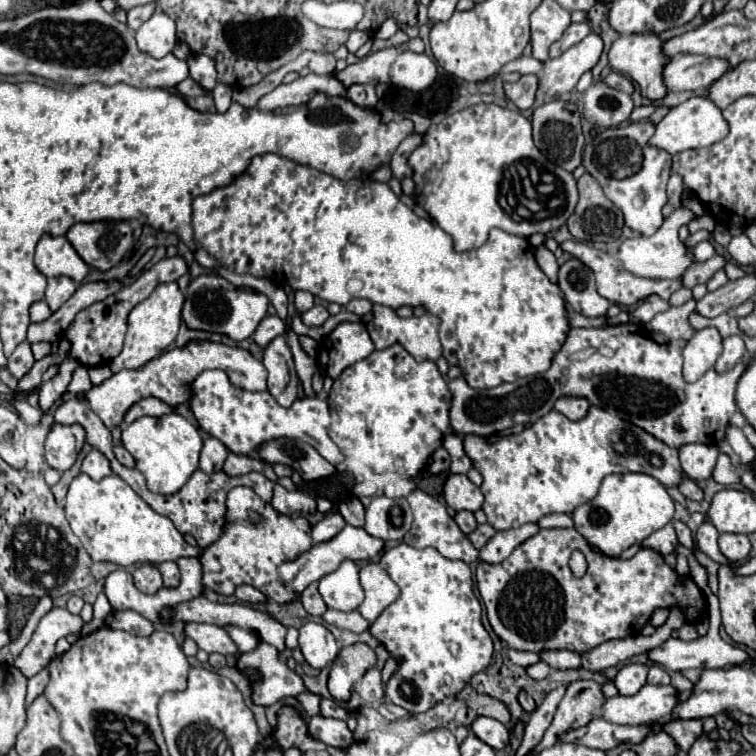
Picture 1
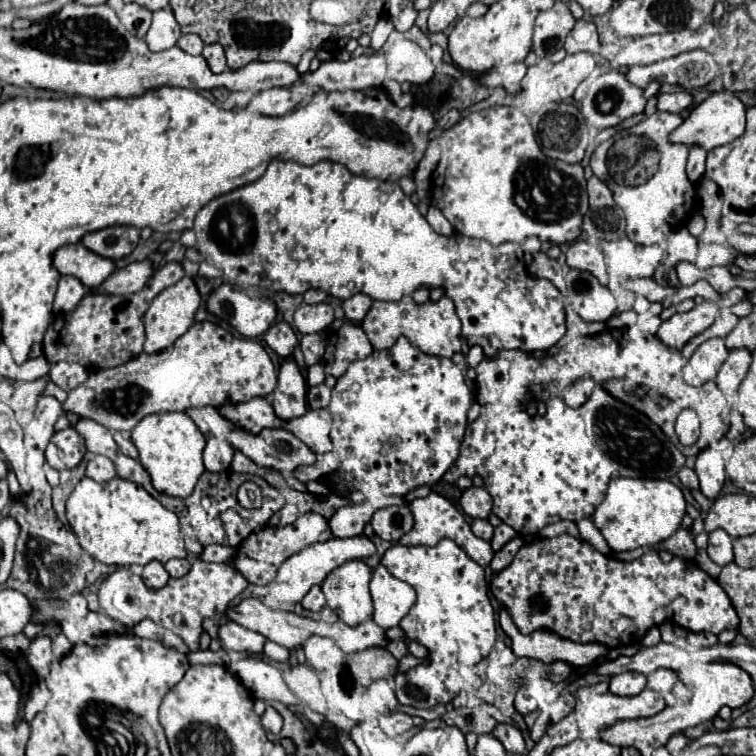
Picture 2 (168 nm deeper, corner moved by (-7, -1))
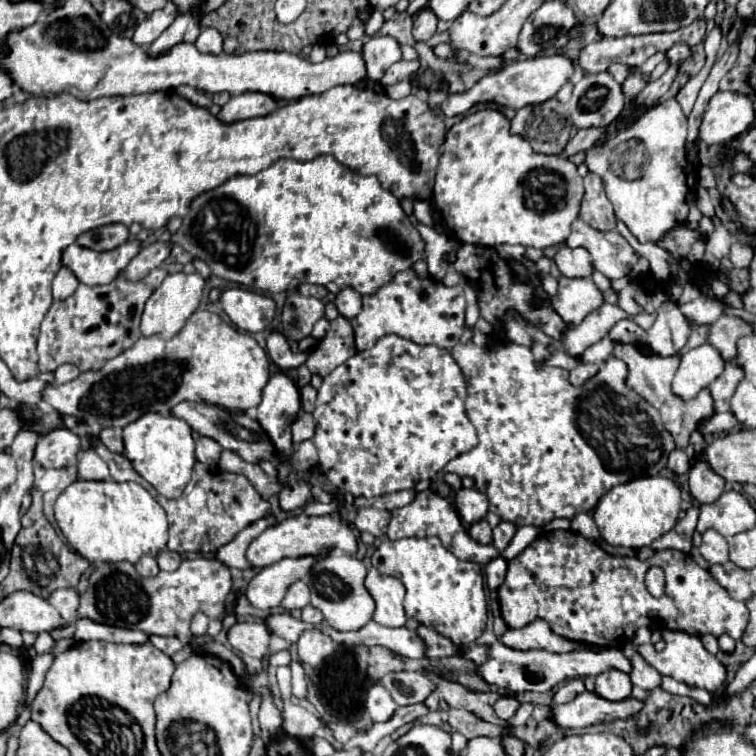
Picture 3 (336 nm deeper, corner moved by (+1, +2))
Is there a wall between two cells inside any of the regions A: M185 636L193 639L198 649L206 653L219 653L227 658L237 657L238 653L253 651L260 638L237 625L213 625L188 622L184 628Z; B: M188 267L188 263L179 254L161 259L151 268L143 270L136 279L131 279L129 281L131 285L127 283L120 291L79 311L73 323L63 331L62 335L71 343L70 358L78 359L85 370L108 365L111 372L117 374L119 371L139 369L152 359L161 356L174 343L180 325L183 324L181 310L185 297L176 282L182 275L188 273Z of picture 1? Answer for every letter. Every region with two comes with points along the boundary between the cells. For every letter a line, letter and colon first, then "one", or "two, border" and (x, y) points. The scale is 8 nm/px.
A: two, border (224, 626), (223, 629), (239, 652)
B: two, border (175, 282), (161, 282), (130, 311), (122, 348), (108, 365)

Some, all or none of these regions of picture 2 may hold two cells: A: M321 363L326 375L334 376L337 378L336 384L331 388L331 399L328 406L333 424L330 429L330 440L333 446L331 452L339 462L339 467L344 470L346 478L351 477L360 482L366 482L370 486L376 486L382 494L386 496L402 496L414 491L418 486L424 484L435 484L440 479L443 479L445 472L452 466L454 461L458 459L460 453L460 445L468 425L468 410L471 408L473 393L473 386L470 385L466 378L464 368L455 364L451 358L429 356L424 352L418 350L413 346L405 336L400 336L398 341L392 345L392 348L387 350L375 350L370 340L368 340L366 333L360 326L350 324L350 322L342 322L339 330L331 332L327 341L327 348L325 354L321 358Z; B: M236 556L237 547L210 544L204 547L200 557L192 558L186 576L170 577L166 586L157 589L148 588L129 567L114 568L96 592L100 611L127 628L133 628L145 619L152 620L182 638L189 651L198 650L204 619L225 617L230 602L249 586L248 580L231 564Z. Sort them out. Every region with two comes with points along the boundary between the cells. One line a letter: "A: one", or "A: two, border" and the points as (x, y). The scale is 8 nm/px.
A: two, border (374, 348), (365, 357), (351, 362), (339, 378)
B: two, border (200, 558), (206, 561), (228, 561), (230, 563)

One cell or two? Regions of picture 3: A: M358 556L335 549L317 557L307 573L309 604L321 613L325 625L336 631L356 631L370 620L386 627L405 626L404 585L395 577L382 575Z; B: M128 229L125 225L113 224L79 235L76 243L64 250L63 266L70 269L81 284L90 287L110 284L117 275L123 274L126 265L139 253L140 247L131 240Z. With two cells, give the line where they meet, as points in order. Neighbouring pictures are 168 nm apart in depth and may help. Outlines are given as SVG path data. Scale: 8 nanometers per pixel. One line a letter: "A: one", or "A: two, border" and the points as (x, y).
A: two, border (368, 566), (363, 584), (373, 600), (374, 610), (371, 616), (372, 619)
B: two, border (131, 240), (107, 250), (94, 250), (75, 243)

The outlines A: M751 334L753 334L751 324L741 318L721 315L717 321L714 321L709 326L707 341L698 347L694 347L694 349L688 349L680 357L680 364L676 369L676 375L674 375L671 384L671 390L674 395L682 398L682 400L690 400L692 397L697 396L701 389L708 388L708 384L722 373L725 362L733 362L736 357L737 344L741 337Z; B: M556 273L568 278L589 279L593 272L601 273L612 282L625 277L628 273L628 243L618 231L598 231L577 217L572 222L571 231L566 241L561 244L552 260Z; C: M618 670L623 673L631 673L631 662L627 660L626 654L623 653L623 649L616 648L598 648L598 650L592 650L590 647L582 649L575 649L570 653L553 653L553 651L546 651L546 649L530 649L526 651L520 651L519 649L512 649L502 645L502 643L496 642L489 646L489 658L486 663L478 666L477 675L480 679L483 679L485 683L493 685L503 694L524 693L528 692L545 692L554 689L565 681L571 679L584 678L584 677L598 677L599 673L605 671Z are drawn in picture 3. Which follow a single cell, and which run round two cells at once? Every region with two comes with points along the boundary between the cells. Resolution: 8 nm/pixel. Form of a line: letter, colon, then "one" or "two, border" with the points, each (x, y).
A: two, border (707, 341), (715, 352), (724, 362)
B: two, border (562, 244), (573, 247), (581, 246), (590, 255), (591, 267), (594, 271)
C: one

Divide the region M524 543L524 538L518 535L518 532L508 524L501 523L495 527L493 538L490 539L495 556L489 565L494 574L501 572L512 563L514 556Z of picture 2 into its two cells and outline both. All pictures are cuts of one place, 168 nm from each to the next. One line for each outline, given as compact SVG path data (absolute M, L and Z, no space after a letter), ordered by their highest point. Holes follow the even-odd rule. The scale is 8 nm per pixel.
M501 523L499 526L495 527L493 538L490 539L490 544L494 552L502 551L506 543L509 543L512 539L517 539L518 532L514 530L508 524Z
M519 535L517 536L517 539L512 539L509 543L506 543L505 547L502 548L502 551L495 552L495 556L489 565L494 571L494 574L501 572L512 563L514 556L516 556L518 550L520 550L520 547L523 546L524 543L524 538Z

